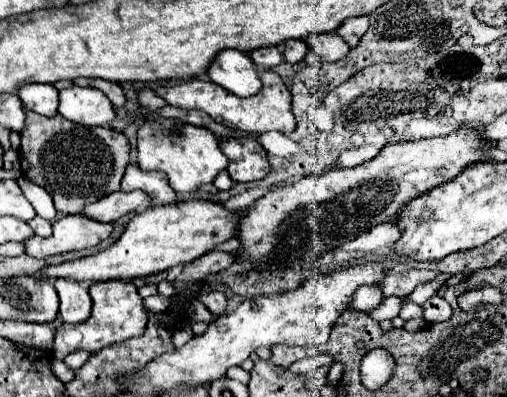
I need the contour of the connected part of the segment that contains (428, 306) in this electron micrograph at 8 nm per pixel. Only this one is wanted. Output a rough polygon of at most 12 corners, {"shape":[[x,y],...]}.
{"shape":[[444,298],[424,302],[424,320],[444,322],[452,308]]}

